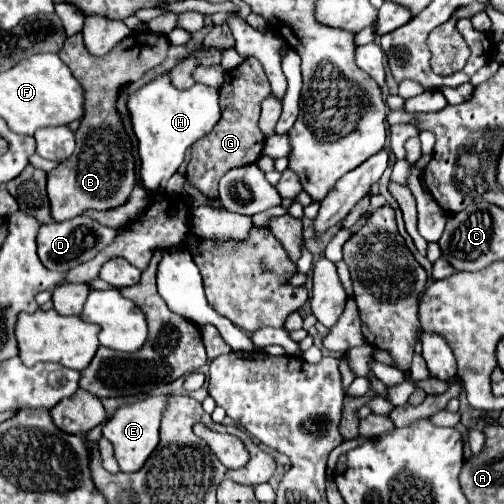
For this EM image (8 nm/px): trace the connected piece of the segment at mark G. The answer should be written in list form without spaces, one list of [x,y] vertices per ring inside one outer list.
[[[251,58],[239,64],[233,70],[225,72],[225,82],[219,88],[219,106],[221,106],[221,120],[215,128],[193,144],[191,160],[187,166],[187,180],[193,188],[197,188],[207,198],[217,198],[217,184],[223,174],[231,168],[251,164],[261,156],[261,148],[265,144],[263,134],[259,132],[257,120],[261,112],[261,102],[271,94],[269,80],[259,64],[259,60]]]

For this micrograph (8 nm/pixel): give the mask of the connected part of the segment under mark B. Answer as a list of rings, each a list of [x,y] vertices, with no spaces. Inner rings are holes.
[[[137,32],[127,36],[125,40],[121,40],[117,46],[113,46],[105,56],[93,56],[83,42],[83,34],[75,34],[69,36],[59,52],[59,58],[69,66],[69,70],[73,72],[73,76],[79,80],[83,94],[85,94],[85,114],[81,118],[81,124],[75,132],[75,152],[71,154],[69,160],[61,162],[55,170],[47,172],[47,196],[51,202],[51,216],[57,222],[69,220],[79,216],[83,210],[87,208],[95,208],[95,210],[109,210],[115,206],[125,204],[125,200],[129,198],[133,184],[135,184],[135,172],[133,172],[133,154],[131,154],[131,138],[125,134],[121,118],[115,110],[117,98],[119,98],[119,90],[125,84],[131,84],[135,80],[139,80],[147,70],[159,66],[165,60],[165,54],[169,50],[169,40],[163,34],[155,34],[155,32]]]

